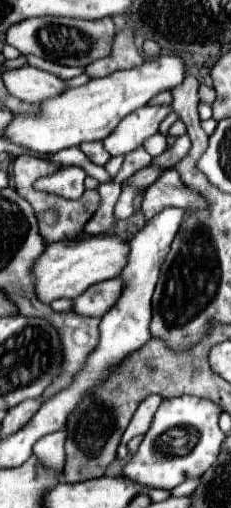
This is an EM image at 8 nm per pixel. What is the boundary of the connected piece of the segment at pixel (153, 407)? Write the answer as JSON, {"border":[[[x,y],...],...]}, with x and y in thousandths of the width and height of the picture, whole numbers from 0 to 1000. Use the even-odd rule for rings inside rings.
{"border":[[[671,776],[671,780],[636,780],[636,783],[602,795],[602,803],[593,803],[593,811],[584,811],[584,819],[576,819],[576,827],[567,827],[567,835],[550,839],[550,846],[541,846],[532,862],[524,862],[532,874],[550,874],[576,858],[636,850],[636,843],[654,839],[654,827],[662,827],[662,819],[671,819],[671,811],[680,811],[680,803],[688,803],[697,791],[706,791],[706,780],[680,780],[680,776]]]}

